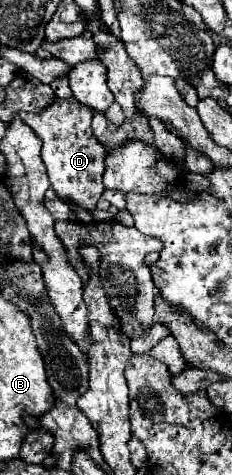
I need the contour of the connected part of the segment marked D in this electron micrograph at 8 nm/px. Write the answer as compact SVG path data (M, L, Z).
M55 97L49 107L41 113L19 113L23 123L27 123L43 141L41 159L47 167L51 187L57 197L73 199L87 211L95 209L105 187L101 183L101 163L107 155L107 147L91 131L91 107L77 103L77 99Z

